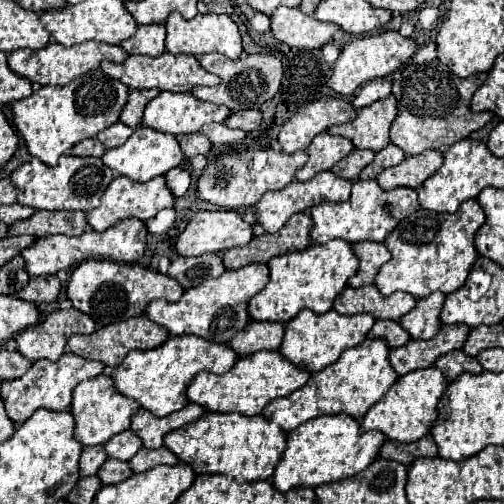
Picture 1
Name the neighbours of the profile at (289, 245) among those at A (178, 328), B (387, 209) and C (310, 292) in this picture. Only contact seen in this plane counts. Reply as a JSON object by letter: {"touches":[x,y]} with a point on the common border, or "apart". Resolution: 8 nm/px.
{"A":{"touches":[245,266]},"B":{"touches":[311,226]},"C":{"touches":[289,252]}}

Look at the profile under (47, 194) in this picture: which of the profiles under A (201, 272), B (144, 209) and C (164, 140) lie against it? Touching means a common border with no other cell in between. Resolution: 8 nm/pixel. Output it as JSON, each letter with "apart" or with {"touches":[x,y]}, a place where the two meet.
{"A":"apart","B":{"touches":[102,195]},"C":{"touches":[107,166]}}

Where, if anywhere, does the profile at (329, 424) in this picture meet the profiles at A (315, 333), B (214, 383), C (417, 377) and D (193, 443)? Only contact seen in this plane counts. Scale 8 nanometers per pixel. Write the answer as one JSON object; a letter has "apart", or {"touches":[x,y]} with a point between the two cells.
{"A":"apart","B":"apart","C":{"touches":[371,429]},"D":{"touches":[280,457]}}

